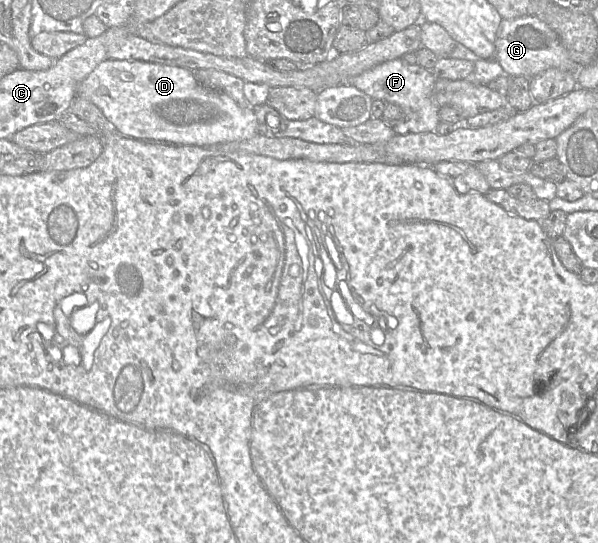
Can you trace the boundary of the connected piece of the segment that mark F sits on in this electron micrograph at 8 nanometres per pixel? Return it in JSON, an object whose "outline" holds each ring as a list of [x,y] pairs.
{"outline":[[[402,58],[380,63],[358,76],[348,84],[365,92],[373,100],[396,104],[402,110],[402,118],[393,126],[395,135],[408,133],[433,132],[440,122],[440,107],[432,101],[432,93],[437,78],[432,71],[415,64],[411,65]]]}

